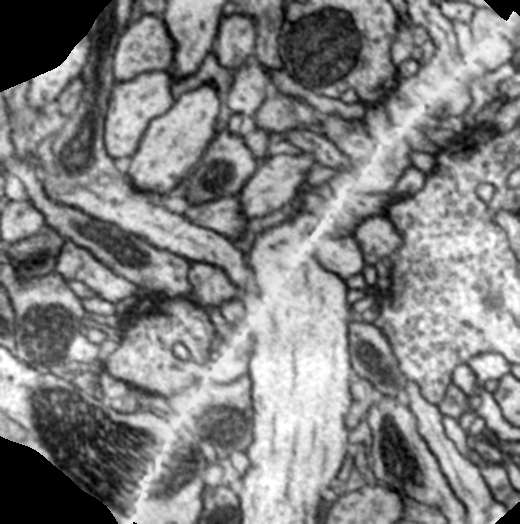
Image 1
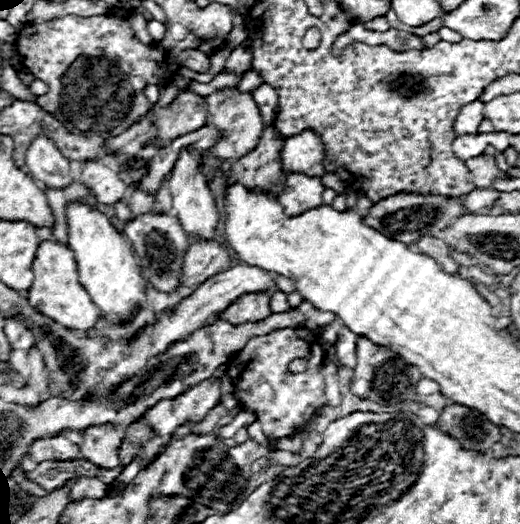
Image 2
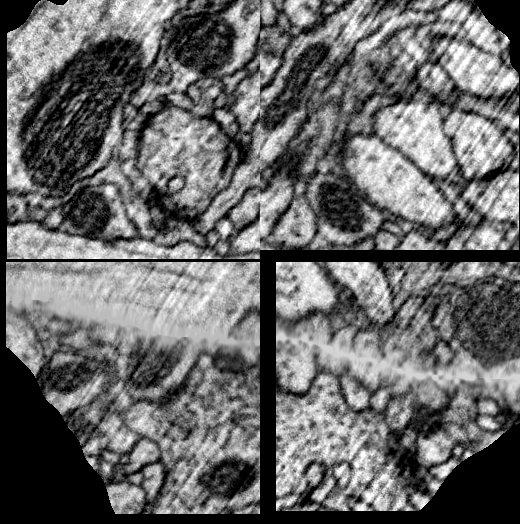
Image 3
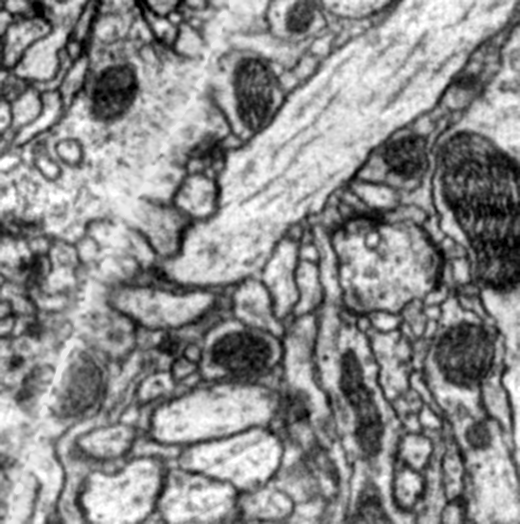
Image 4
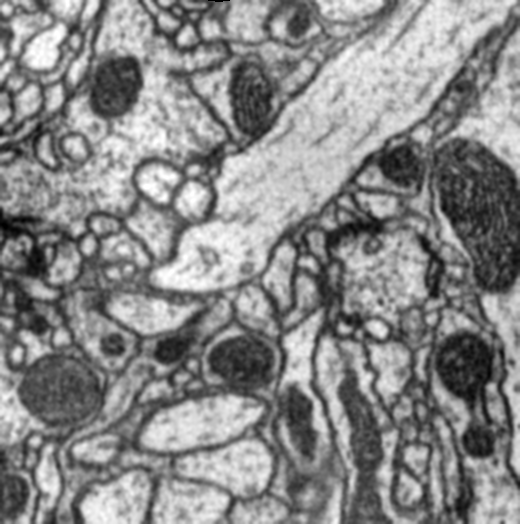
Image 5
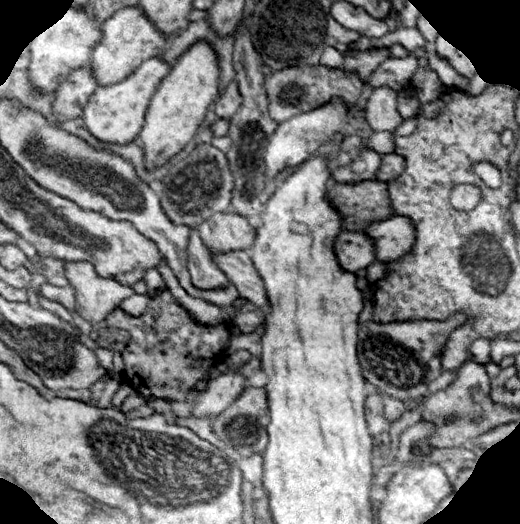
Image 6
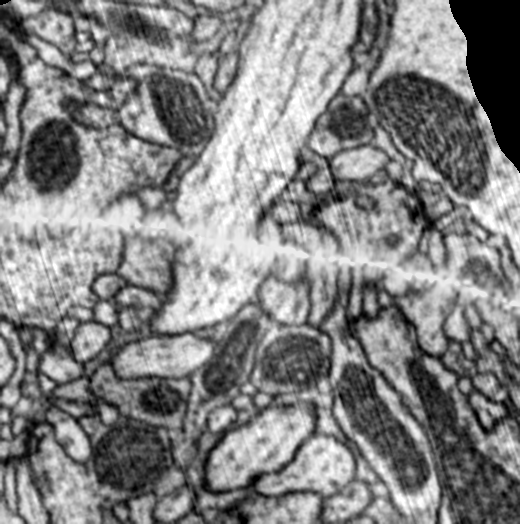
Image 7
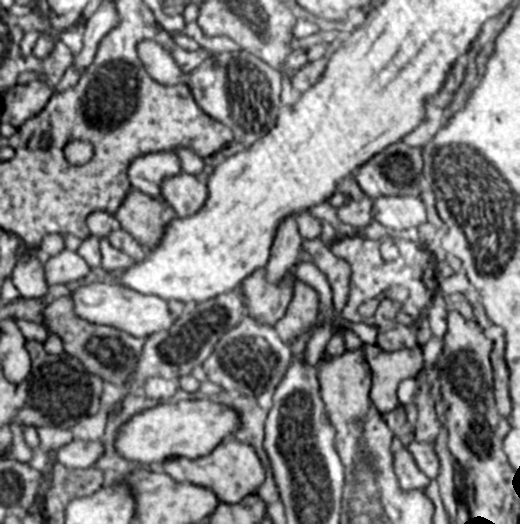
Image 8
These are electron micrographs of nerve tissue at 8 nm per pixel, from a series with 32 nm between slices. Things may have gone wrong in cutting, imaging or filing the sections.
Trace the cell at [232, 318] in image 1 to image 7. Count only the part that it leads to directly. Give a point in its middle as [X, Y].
[368, 410]

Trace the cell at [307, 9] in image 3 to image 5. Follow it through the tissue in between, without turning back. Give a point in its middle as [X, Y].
[416, 457]

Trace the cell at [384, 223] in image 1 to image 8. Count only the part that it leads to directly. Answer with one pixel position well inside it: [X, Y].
[146, 173]

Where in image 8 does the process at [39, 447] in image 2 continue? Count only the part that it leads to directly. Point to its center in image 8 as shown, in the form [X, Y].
[411, 478]

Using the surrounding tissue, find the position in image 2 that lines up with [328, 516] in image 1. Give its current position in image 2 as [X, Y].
[519, 334]

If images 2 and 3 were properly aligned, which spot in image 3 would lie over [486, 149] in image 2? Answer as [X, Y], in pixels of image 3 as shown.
[126, 457]

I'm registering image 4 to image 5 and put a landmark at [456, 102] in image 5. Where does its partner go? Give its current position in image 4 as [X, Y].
[459, 95]

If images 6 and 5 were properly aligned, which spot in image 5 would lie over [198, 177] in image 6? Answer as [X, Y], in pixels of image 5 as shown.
[235, 364]

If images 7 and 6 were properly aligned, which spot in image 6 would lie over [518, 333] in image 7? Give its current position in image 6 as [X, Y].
[6, 317]

